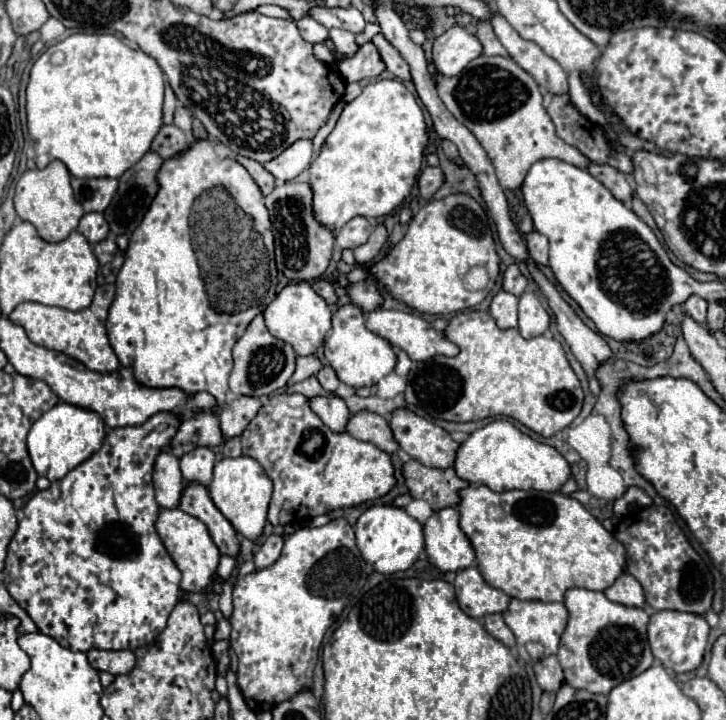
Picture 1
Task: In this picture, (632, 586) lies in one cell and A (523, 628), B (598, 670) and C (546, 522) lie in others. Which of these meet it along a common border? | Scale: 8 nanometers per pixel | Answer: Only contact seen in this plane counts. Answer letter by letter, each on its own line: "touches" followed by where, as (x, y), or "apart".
A: apart
B: touches (621, 603)
C: touches (613, 581)

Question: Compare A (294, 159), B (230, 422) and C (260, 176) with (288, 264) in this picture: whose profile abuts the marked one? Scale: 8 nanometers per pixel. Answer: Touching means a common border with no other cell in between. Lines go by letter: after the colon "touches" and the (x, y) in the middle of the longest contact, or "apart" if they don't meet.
A: touches (287, 181)
B: apart
C: touches (272, 190)

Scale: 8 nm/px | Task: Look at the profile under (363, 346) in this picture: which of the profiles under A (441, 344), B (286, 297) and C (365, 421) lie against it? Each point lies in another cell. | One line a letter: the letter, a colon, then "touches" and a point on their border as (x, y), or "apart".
A: touches (376, 333)
B: touches (330, 329)
C: apart

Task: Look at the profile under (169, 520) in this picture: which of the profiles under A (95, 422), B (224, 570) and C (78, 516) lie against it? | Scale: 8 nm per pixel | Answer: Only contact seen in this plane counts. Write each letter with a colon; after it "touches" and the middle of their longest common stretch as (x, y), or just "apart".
A: apart
B: touches (218, 562)
C: touches (167, 551)

